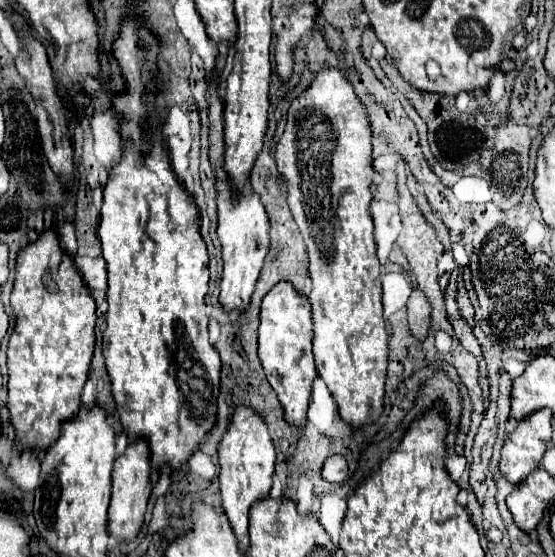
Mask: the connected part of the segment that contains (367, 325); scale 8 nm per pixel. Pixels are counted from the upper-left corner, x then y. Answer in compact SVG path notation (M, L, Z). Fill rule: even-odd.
M330 66L320 68L310 86L292 100L286 116L286 130L274 148L278 172L288 184L288 206L298 224L310 256L312 278L312 322L314 322L314 358L318 374L328 384L340 416L352 426L368 424L382 414L384 380L388 366L388 334L382 316L380 260L374 242L374 224L370 216L372 202L372 124L366 106L354 92L346 76Z

